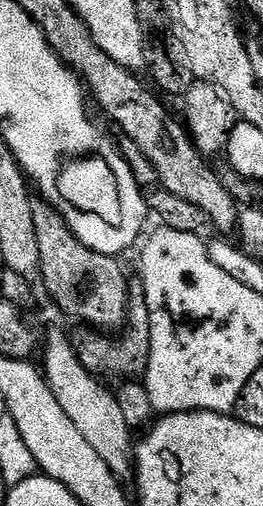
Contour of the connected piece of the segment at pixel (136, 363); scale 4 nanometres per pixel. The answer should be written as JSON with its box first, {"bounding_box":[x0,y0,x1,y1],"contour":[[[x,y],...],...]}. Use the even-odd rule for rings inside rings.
{"bounding_box":[74,282,150,378],"contour":[[[136,282],[131,285],[128,294],[128,318],[124,321],[124,327],[119,334],[105,334],[103,331],[87,326],[79,330],[81,332],[74,336],[74,343],[80,354],[80,361],[97,376],[101,378],[109,378],[108,376],[140,378],[147,372],[150,358],[150,310],[146,306],[143,284]]]}

